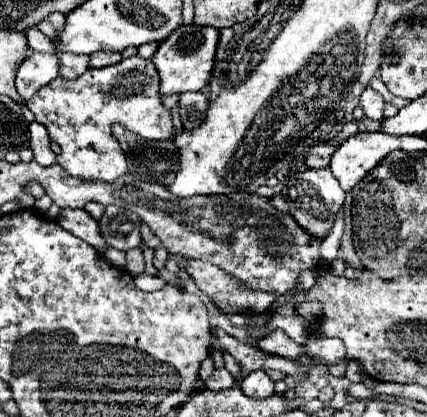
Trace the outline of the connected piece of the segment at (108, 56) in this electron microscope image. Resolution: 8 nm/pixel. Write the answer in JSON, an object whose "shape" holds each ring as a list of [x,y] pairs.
{"shape":[[[98,51],[90,55],[90,67],[108,67],[122,61],[122,53],[118,51]]]}

